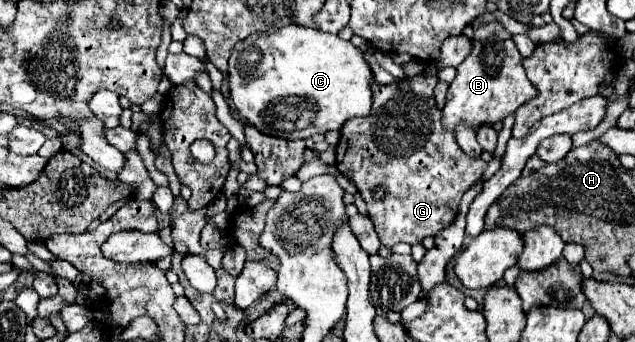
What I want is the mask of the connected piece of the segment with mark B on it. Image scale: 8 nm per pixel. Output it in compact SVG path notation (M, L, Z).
M492 21L476 29L470 55L456 67L456 77L448 87L446 107L442 109L444 125L456 129L460 123L468 123L468 127L478 129L484 123L502 121L534 95L536 89L524 73L522 55L518 53L512 35L498 21Z

